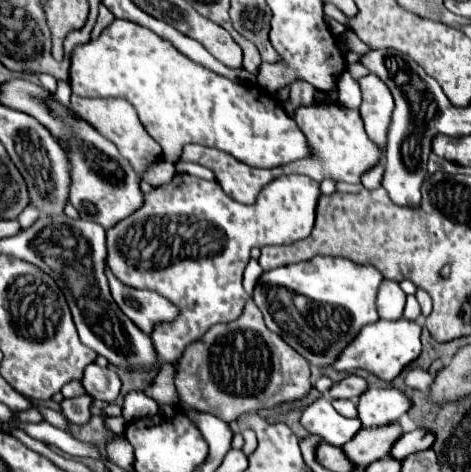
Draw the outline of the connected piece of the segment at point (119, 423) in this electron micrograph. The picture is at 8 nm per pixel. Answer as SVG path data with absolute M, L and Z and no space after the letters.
M120 416L120 418L106 418L104 420L104 428L110 430L112 434L122 434L124 428L126 428L126 420Z

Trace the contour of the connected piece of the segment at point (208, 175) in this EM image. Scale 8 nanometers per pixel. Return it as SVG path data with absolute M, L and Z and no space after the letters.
M178 160L174 164L176 172L182 172L182 174L190 174L190 176L196 176L196 178L206 178L206 180L214 180L214 174L212 170L204 168L204 166L198 166L198 164L192 164L192 162L184 162L184 160Z

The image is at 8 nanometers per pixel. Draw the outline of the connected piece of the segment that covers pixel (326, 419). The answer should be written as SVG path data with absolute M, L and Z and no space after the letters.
M322 396L304 410L302 426L310 434L322 436L324 442L330 442L334 446L344 446L362 428L362 422L358 422L358 418L340 416L332 408L330 400L326 396Z

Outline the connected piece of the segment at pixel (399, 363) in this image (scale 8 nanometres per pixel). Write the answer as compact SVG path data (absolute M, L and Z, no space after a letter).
M406 318L400 320L378 320L374 324L364 326L358 336L352 340L352 344L348 344L342 354L338 356L338 360L332 364L334 370L370 370L374 372L378 378L392 382L412 360L418 358L420 354L420 324L418 322L410 322Z

